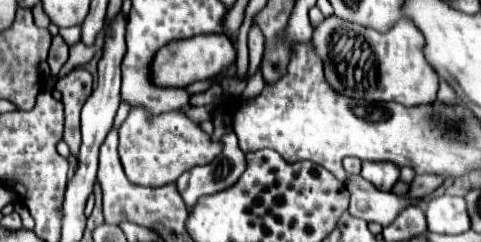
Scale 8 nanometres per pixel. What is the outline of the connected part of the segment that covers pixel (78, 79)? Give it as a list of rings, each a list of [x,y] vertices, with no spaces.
[[[74,69],[70,75],[56,83],[56,89],[62,93],[66,123],[64,123],[64,141],[70,147],[70,153],[78,159],[80,149],[80,109],[92,93],[92,75],[86,69]]]

